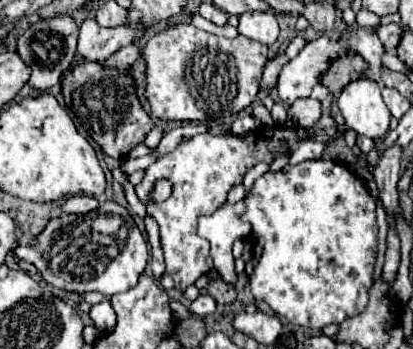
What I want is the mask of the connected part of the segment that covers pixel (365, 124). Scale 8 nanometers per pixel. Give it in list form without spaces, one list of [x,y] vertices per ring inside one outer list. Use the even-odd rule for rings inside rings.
[[[359,78],[349,82],[339,100],[339,110],[345,118],[345,124],[361,136],[379,138],[389,130],[389,108],[381,98],[381,88],[375,80]]]

